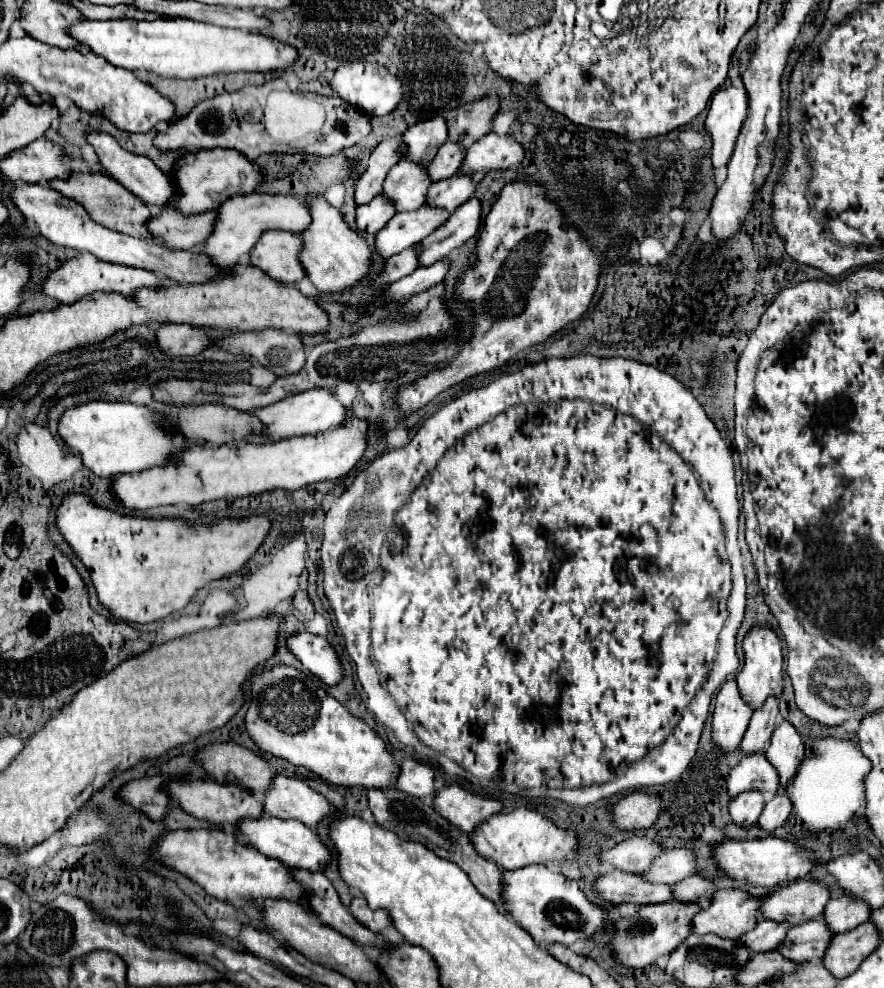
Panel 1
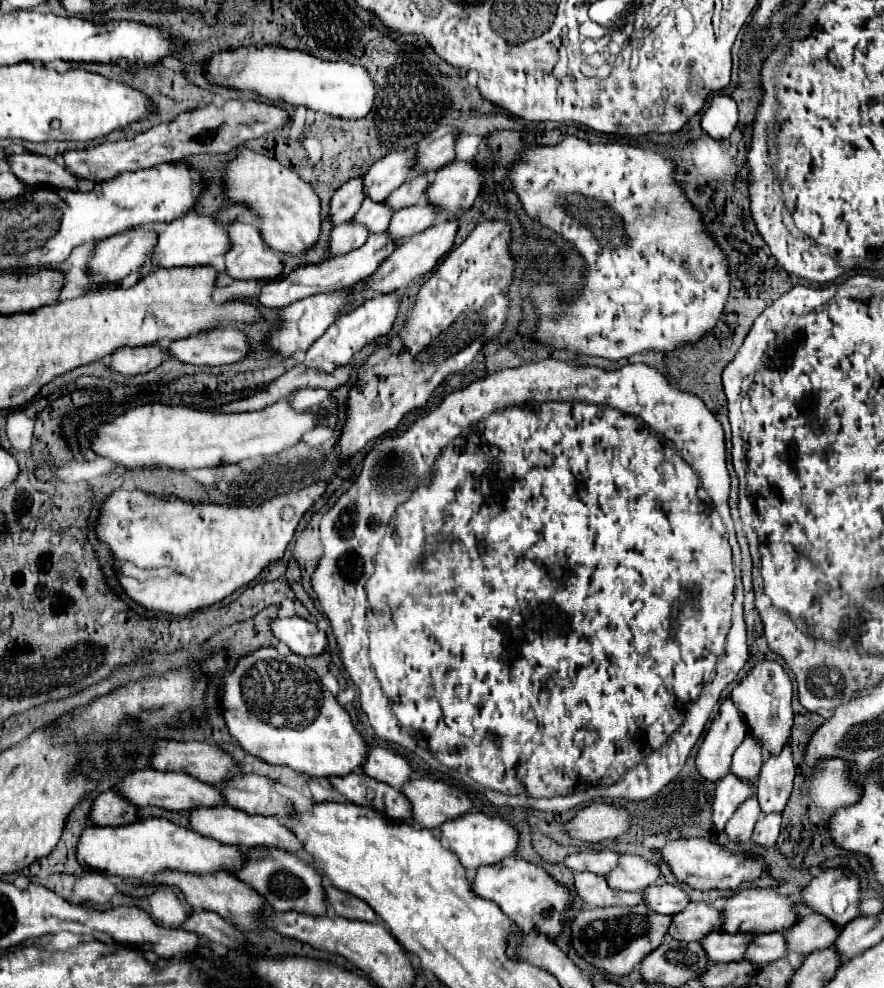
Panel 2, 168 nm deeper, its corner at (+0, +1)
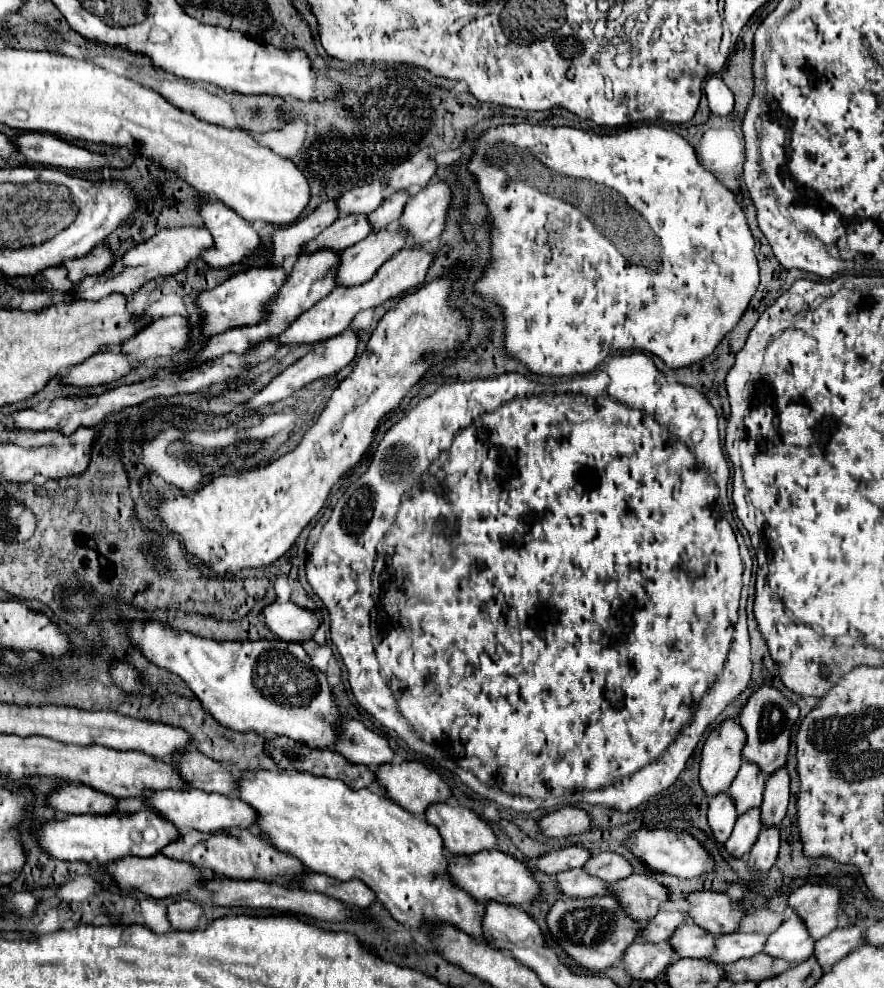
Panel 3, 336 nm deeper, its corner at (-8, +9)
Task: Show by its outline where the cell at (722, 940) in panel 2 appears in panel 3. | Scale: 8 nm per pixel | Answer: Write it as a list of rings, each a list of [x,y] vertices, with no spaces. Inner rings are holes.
[[[684,923],[670,935],[668,945],[680,959],[684,957],[704,959],[706,951],[710,951],[710,947],[714,945],[714,935],[706,935],[706,931],[694,927],[694,923]]]

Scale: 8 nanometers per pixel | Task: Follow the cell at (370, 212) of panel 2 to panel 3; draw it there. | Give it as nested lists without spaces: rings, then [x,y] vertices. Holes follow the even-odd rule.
[[[346,215],[346,217],[348,219],[338,217],[326,231],[322,231],[312,241],[304,243],[298,255],[312,255],[316,251],[338,253],[338,251],[344,251],[346,247],[352,247],[354,243],[358,243],[370,233],[366,215],[358,215],[358,219],[354,219],[354,215]]]

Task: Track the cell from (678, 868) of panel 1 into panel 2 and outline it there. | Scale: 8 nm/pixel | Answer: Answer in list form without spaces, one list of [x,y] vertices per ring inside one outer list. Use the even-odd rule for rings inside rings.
[[[622,855],[618,867],[606,879],[610,887],[620,891],[640,891],[664,881],[660,867],[640,855]]]

